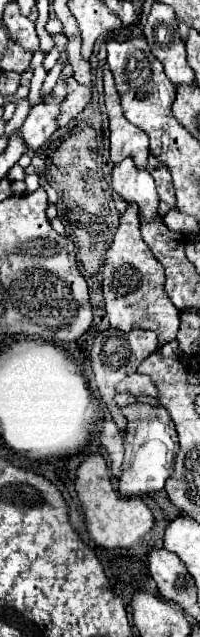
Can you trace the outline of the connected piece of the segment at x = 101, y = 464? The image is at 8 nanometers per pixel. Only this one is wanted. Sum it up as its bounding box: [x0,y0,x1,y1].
[75,455,155,549]

